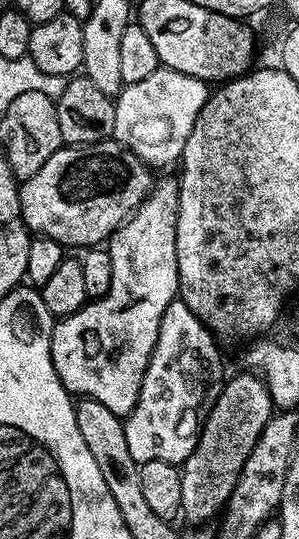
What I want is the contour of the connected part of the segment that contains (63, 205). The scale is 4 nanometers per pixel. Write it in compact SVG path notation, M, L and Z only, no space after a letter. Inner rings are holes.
M114 139L93 145L69 145L54 151L35 175L20 185L20 210L29 234L49 237L63 247L84 245L96 247L107 242L112 234L136 212L154 184L154 173L147 163L138 159L125 145Z

